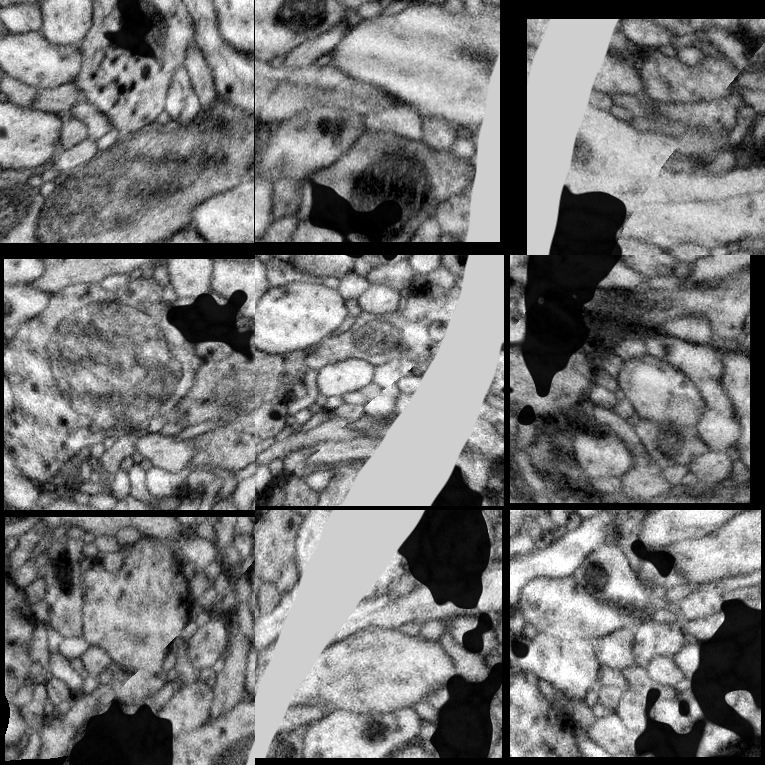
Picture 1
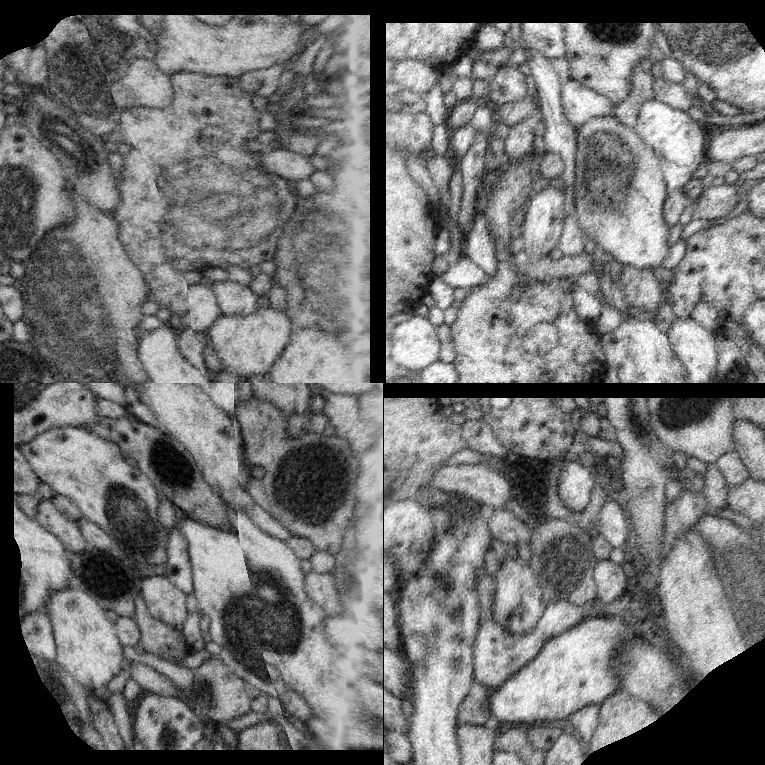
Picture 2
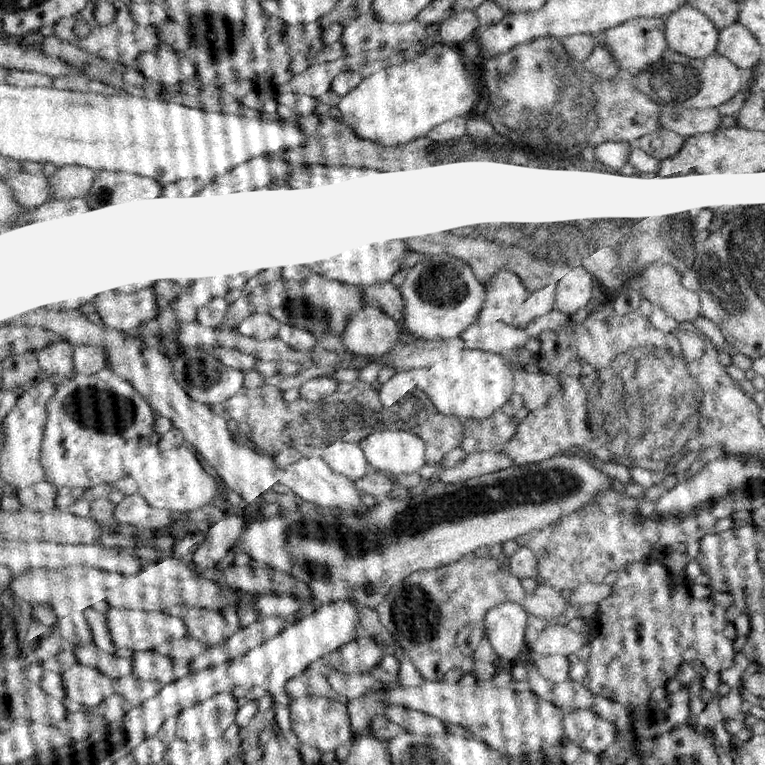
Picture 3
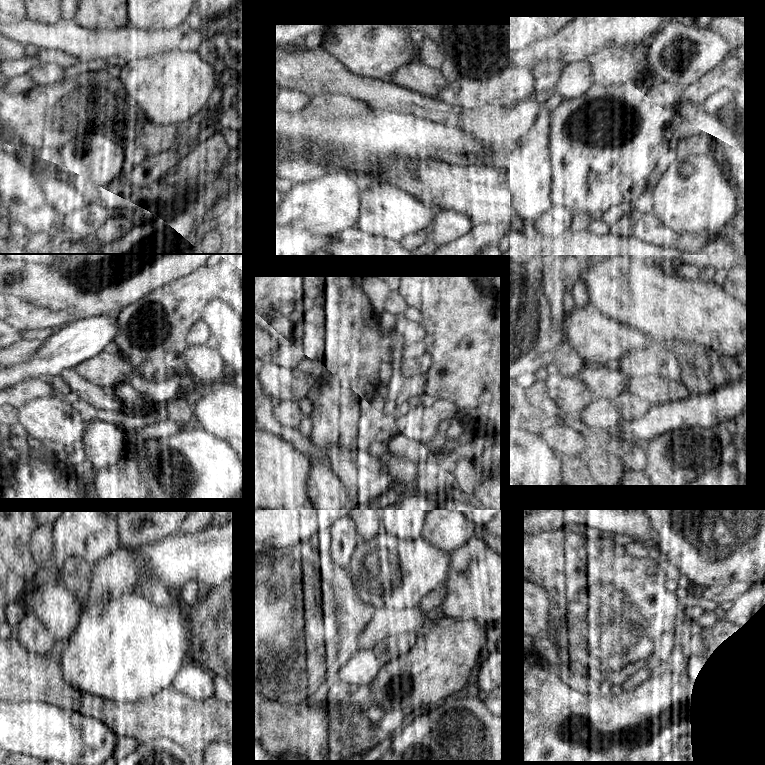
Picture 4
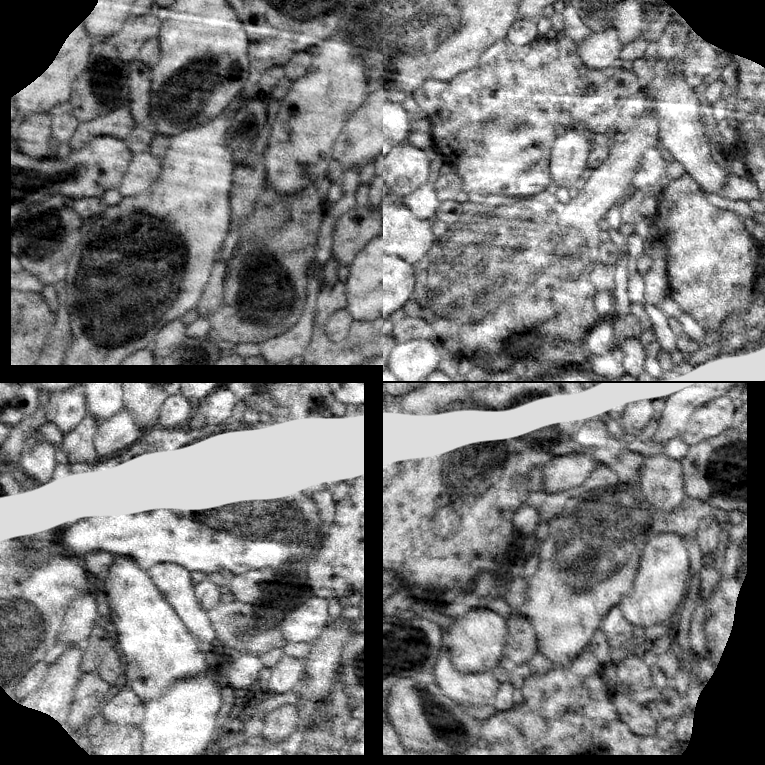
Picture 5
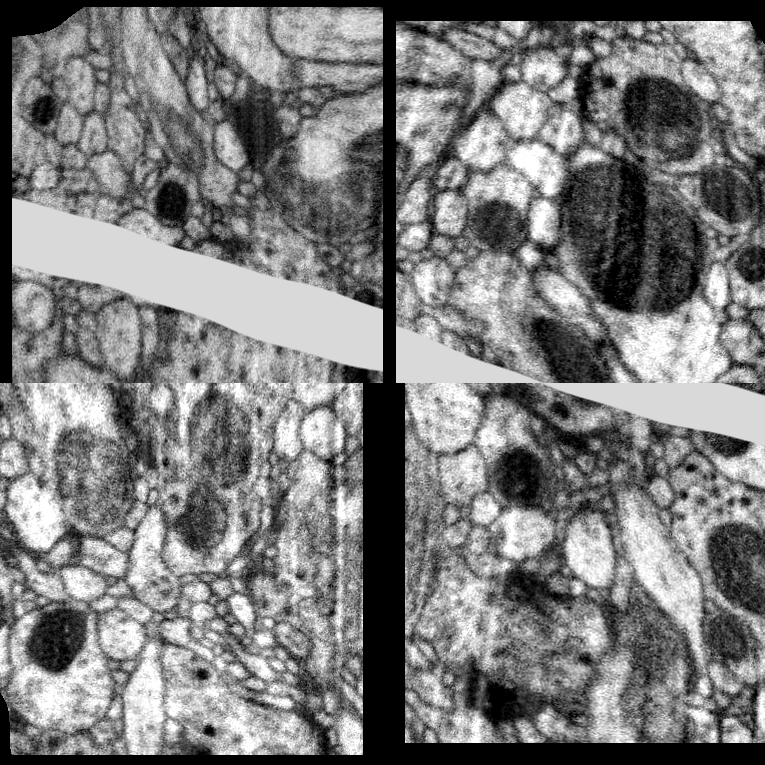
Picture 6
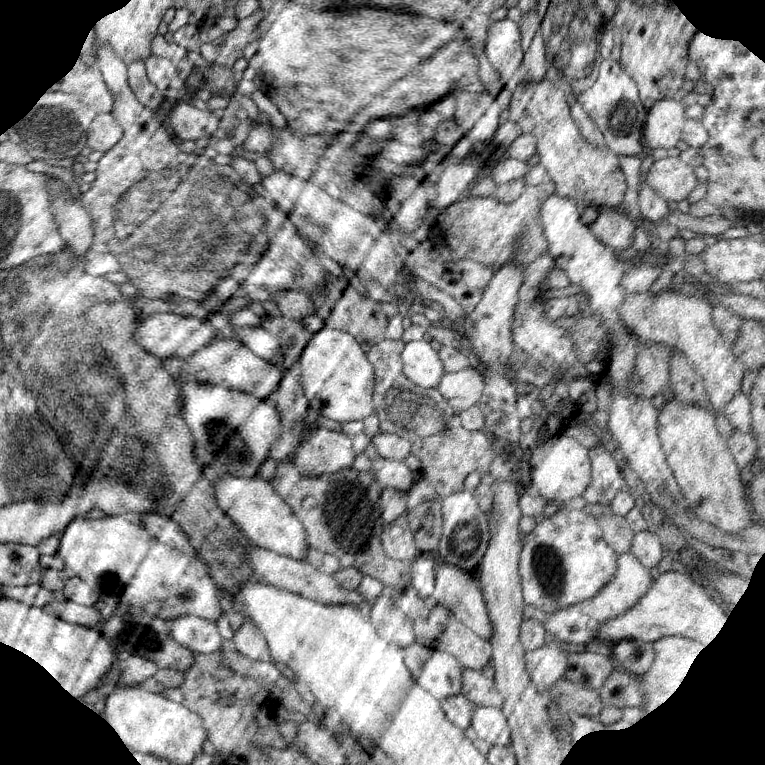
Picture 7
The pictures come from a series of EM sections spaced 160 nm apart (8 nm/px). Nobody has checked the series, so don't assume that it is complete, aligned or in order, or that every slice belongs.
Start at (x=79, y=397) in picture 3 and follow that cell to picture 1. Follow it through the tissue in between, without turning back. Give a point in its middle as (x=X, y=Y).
(x=661, y=395)

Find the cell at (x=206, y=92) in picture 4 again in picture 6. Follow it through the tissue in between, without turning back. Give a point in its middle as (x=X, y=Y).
(x=445, y=409)

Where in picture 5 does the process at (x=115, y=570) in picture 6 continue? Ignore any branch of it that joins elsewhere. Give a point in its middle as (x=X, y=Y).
(x=480, y=462)

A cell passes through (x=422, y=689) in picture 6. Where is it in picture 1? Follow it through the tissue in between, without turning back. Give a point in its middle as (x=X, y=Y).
(x=162, y=452)

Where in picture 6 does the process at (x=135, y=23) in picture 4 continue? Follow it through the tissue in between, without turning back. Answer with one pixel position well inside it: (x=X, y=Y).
(x=588, y=553)

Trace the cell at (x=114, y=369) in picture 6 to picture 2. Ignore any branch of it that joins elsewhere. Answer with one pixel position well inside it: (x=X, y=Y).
(x=640, y=355)

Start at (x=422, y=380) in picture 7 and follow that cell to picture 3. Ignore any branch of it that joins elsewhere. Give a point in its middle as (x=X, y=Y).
(x=399, y=452)

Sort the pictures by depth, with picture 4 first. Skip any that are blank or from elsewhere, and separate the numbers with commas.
4, 3, 7, 1, 2, 5, 6

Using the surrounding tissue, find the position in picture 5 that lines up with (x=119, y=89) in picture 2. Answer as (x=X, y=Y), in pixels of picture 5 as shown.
(x=580, y=33)

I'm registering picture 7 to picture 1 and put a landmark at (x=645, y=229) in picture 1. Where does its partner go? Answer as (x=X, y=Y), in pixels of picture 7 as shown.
(x=404, y=693)

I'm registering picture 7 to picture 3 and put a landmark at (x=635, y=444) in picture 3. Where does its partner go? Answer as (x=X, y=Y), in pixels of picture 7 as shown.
(x=223, y=198)

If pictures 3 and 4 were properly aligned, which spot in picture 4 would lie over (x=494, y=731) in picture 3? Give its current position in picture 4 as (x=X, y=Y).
(x=224, y=428)

